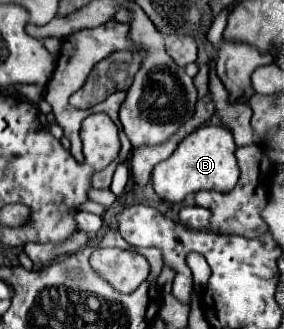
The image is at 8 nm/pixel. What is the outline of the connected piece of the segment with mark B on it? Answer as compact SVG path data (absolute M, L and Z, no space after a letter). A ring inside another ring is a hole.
M203 125L195 133L185 137L169 159L155 165L151 177L153 189L161 199L171 203L181 203L187 195L197 193L201 189L231 191L239 181L239 167L233 153L235 141L227 127Z

